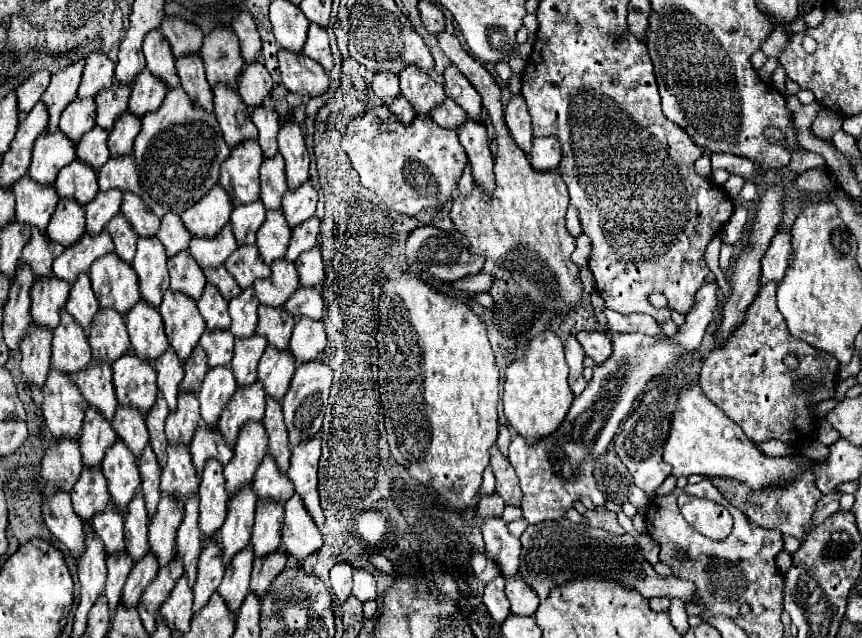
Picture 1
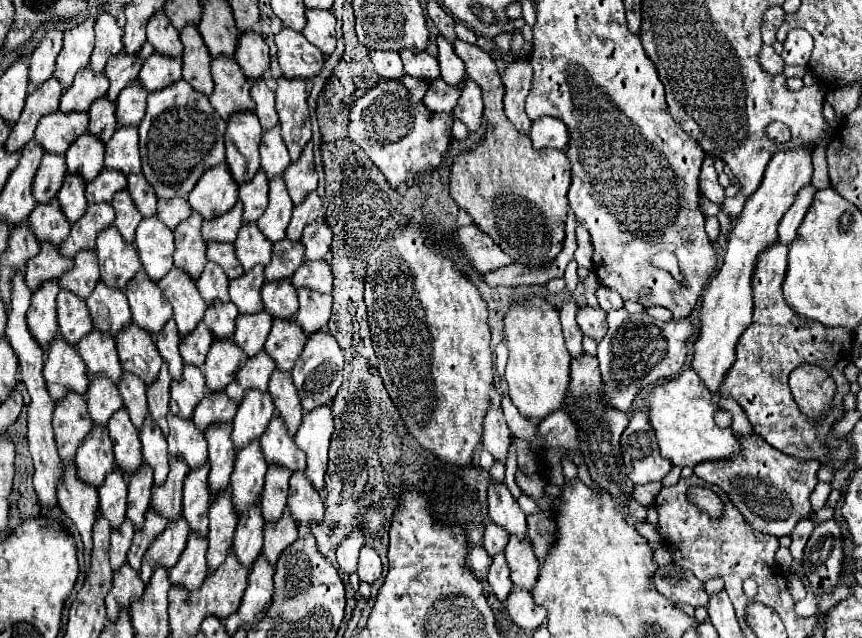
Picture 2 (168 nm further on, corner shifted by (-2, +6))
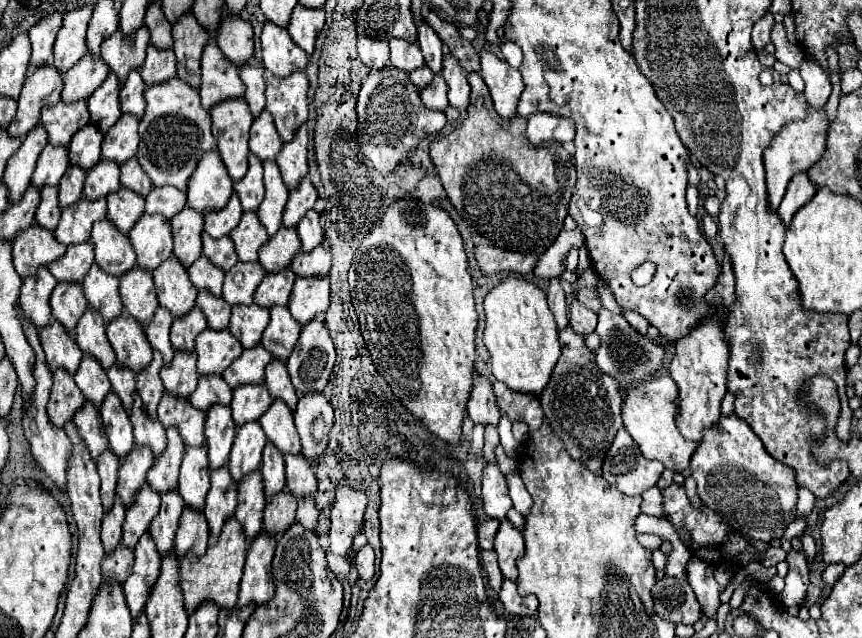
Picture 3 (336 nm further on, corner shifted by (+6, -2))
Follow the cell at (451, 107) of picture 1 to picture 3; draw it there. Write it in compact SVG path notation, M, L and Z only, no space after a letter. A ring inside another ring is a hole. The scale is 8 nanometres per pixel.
M435 75L433 77L433 81L421 91L421 99L423 99L423 105L429 107L429 109L443 111L449 105L449 99L447 99L447 83L445 83L443 75Z

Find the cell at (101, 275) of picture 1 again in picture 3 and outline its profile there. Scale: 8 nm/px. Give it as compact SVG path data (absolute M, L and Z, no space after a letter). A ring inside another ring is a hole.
M101 219L93 225L91 241L95 243L95 261L109 275L123 275L133 269L137 255L129 243L129 237L119 233L109 219Z

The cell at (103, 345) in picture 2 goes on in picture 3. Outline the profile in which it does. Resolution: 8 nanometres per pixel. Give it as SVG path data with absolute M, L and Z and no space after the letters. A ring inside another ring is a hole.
M87 307L87 311L81 315L75 327L75 341L83 353L95 357L105 369L109 369L117 361L115 351L105 335L103 315L93 307Z

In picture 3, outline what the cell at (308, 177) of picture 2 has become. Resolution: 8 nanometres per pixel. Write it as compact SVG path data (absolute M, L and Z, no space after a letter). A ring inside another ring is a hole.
M303 123L297 129L297 135L289 143L285 143L277 155L277 165L289 189L295 189L299 179L307 175L307 141L307 123Z

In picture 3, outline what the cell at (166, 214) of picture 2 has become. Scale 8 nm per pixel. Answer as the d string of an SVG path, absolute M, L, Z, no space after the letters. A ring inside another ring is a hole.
M153 187L145 199L145 213L161 213L165 219L175 217L187 205L187 193L175 187Z

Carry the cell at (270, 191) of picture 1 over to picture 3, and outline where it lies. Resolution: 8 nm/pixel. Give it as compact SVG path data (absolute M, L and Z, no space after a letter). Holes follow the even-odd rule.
M261 111L261 115L255 117L251 125L251 139L249 149L261 159L275 159L281 151L281 137L277 135L277 129L273 127L273 117L269 111Z

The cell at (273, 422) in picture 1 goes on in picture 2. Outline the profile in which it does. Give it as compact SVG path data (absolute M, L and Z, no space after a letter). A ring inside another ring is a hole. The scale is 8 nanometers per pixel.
M273 371L271 381L269 381L269 395L273 397L275 403L275 411L279 415L279 419L285 423L289 437L293 437L297 433L297 427L301 425L301 403L295 391L295 385L291 381L291 375L281 373L281 371Z

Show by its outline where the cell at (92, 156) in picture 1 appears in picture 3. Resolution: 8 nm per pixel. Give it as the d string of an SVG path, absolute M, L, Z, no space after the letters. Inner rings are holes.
M107 75L107 79L103 81L101 87L95 89L95 93L87 99L89 105L89 113L91 113L91 123L95 123L95 127L99 131L107 131L109 127L113 127L117 123L117 119L121 117L121 103L119 103L119 83L115 75Z

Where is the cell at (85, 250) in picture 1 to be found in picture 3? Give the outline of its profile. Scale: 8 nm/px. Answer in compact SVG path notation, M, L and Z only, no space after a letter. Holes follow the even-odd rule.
M79 199L77 203L65 207L61 211L61 221L55 229L55 237L63 245L83 243L91 235L91 227L95 221L107 217L107 201L105 199Z

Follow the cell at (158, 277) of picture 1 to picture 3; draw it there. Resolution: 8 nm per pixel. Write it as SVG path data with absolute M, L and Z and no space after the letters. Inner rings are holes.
M143 215L129 231L131 245L137 253L137 265L153 271L173 253L173 235L167 219L161 215Z

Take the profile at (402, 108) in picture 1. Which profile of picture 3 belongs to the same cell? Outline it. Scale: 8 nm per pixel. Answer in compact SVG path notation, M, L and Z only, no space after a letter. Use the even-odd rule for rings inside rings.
M425 65L411 73L411 81L413 81L419 89L427 87L427 83L431 83L431 79L433 79L433 71L429 71L429 67L425 67Z

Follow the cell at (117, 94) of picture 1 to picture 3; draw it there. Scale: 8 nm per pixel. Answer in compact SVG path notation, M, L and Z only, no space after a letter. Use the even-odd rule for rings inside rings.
M143 25L131 37L123 37L115 31L113 37L101 43L101 59L119 77L119 85L125 83L129 71L139 69L145 59L145 49L149 45L149 29Z

